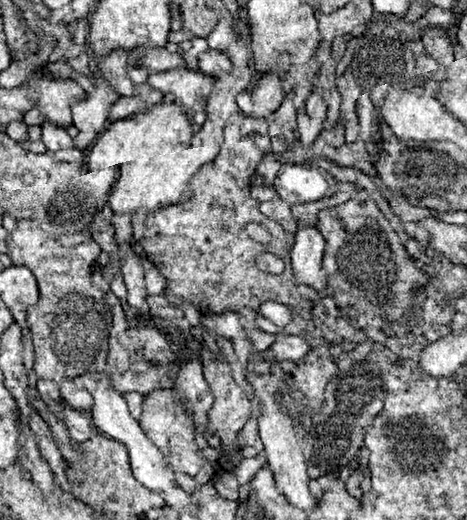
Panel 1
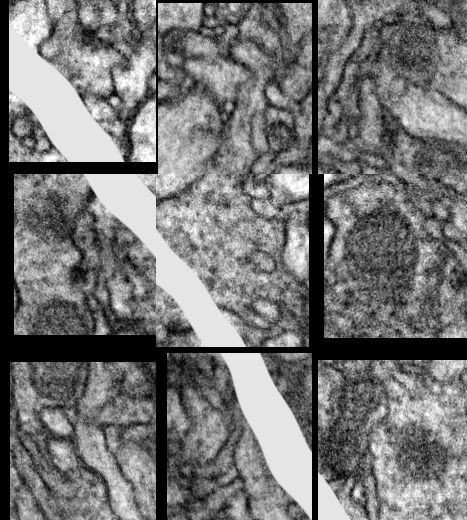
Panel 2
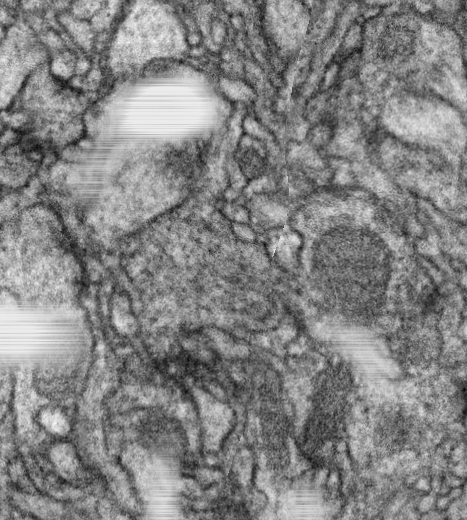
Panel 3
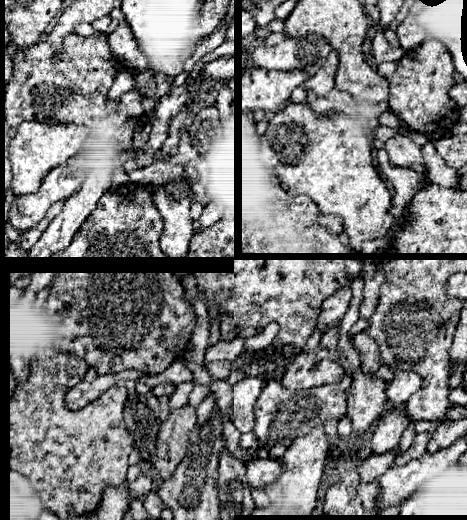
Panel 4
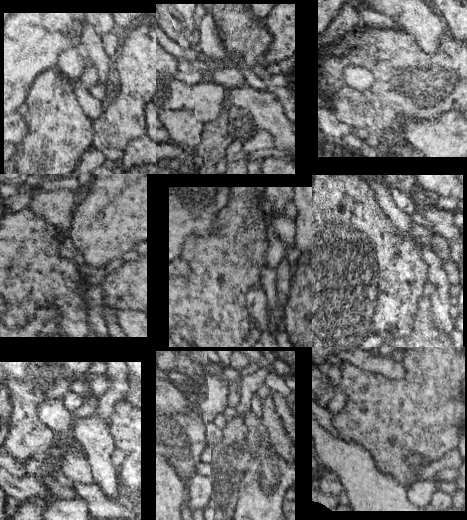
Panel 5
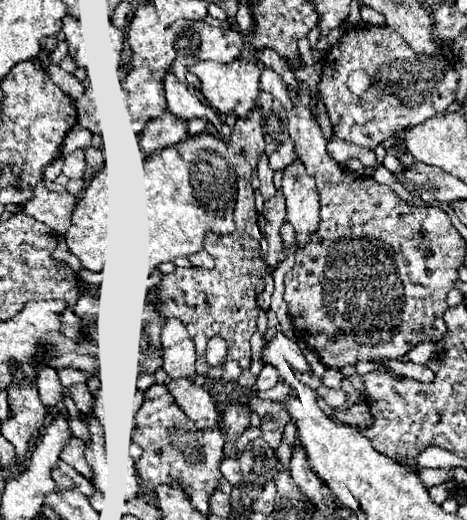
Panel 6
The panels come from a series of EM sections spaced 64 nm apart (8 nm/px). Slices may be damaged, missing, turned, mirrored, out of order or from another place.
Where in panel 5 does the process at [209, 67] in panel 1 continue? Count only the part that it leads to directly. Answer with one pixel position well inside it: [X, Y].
[230, 77]

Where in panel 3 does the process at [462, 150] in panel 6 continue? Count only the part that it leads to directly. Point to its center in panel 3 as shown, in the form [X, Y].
[434, 123]

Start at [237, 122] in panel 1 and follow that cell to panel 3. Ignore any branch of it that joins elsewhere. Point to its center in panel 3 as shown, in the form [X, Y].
[236, 176]

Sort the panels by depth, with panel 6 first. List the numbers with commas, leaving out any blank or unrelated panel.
6, 5, 4, 3, 2, 1

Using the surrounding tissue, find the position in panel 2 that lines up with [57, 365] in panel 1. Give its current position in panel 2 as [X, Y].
[37, 395]

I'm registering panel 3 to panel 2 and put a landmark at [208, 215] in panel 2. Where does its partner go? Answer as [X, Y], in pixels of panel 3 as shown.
[190, 238]

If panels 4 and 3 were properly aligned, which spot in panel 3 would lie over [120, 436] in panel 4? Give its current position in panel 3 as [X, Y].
[354, 408]

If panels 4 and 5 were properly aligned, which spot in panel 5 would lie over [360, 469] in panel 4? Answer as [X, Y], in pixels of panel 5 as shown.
[100, 494]

